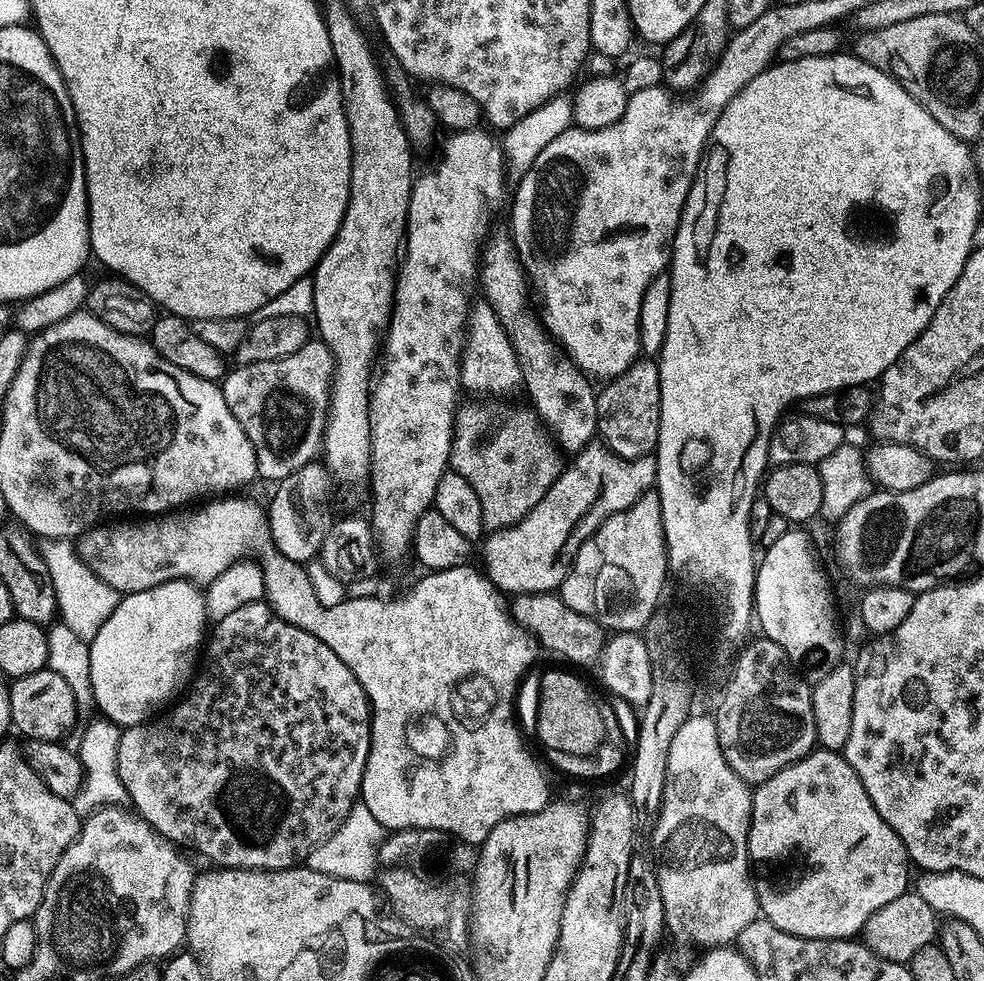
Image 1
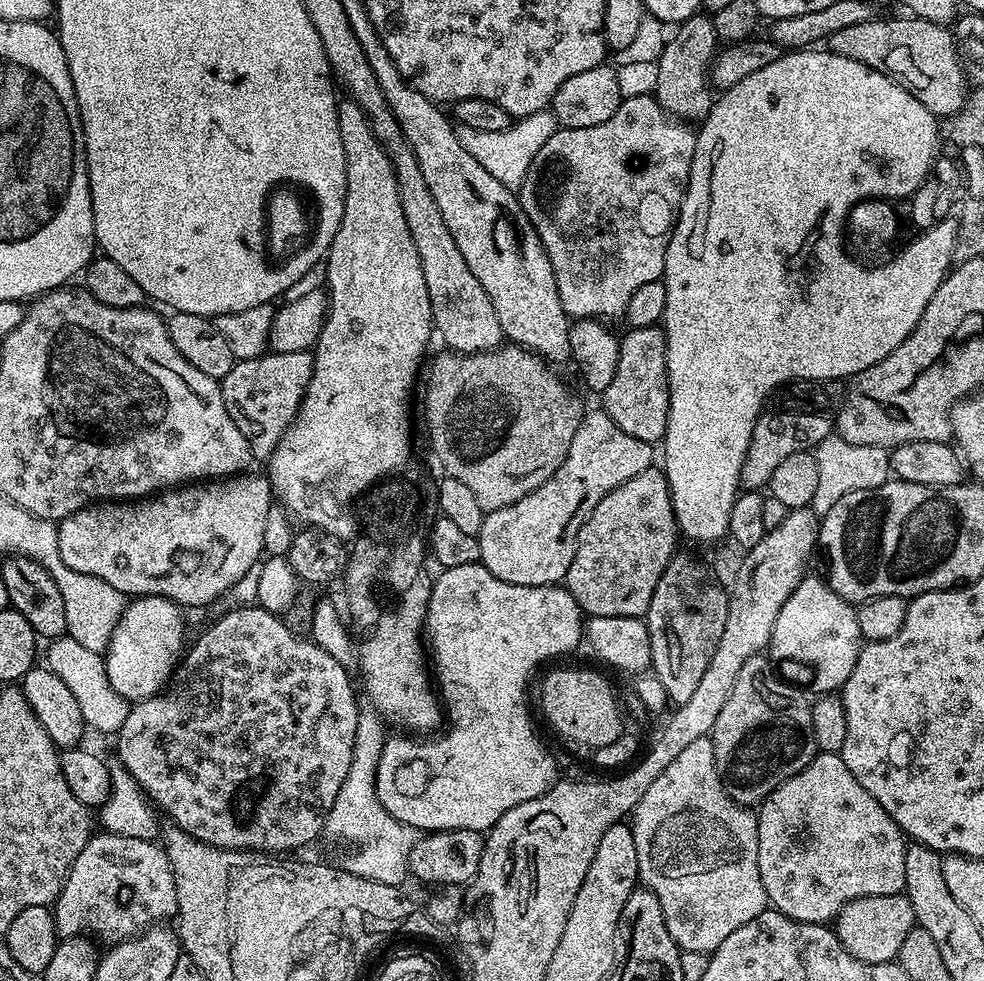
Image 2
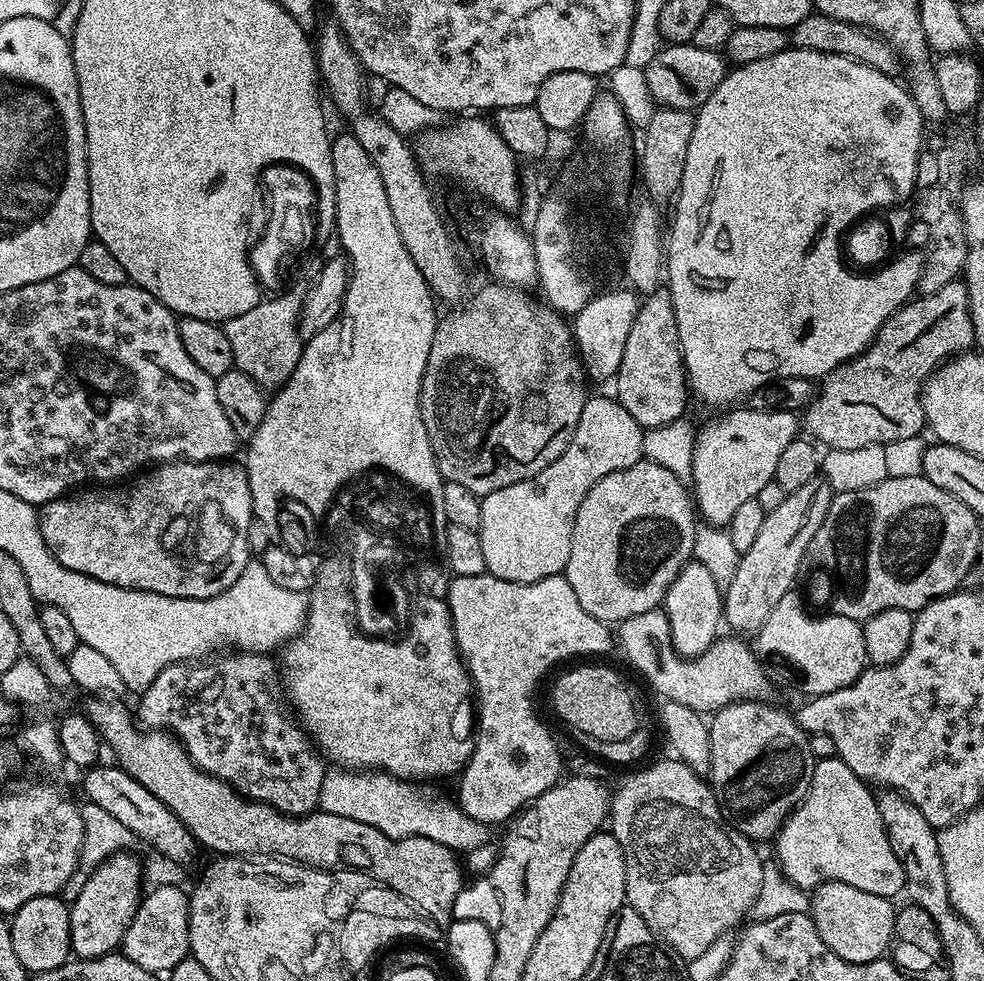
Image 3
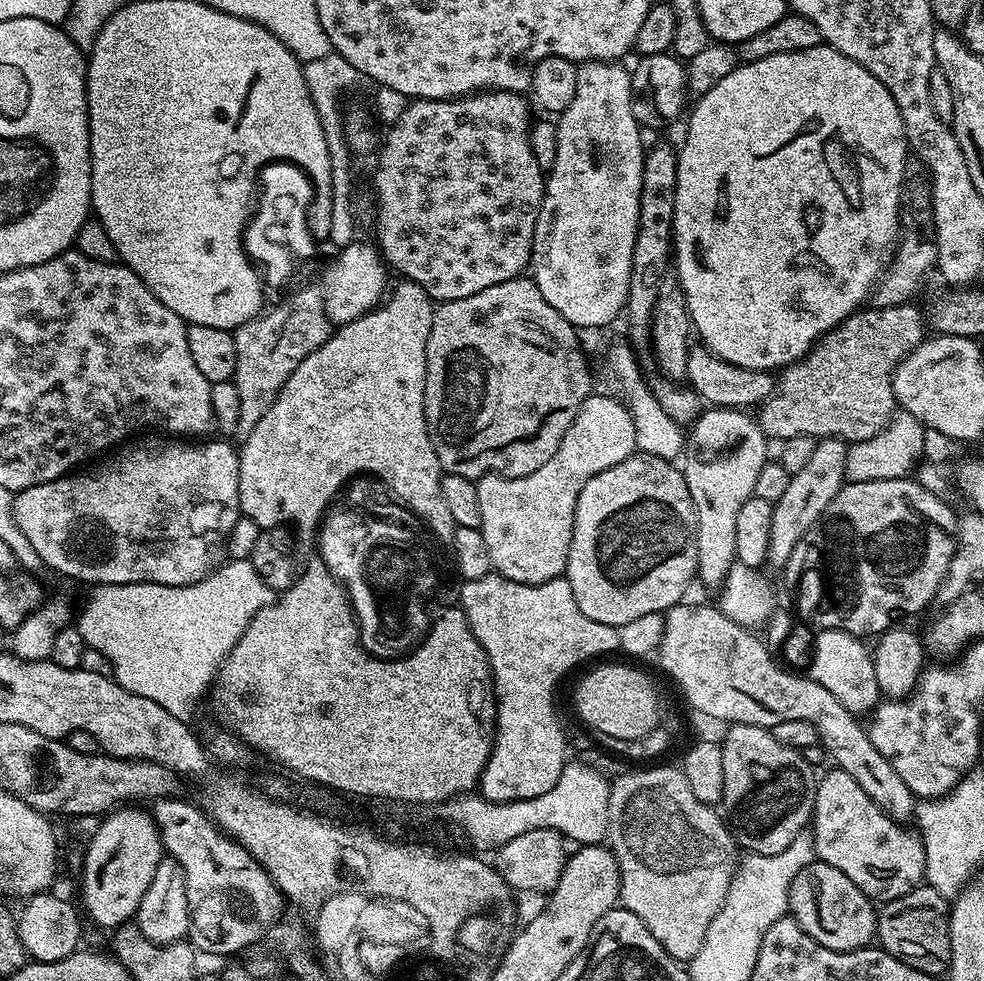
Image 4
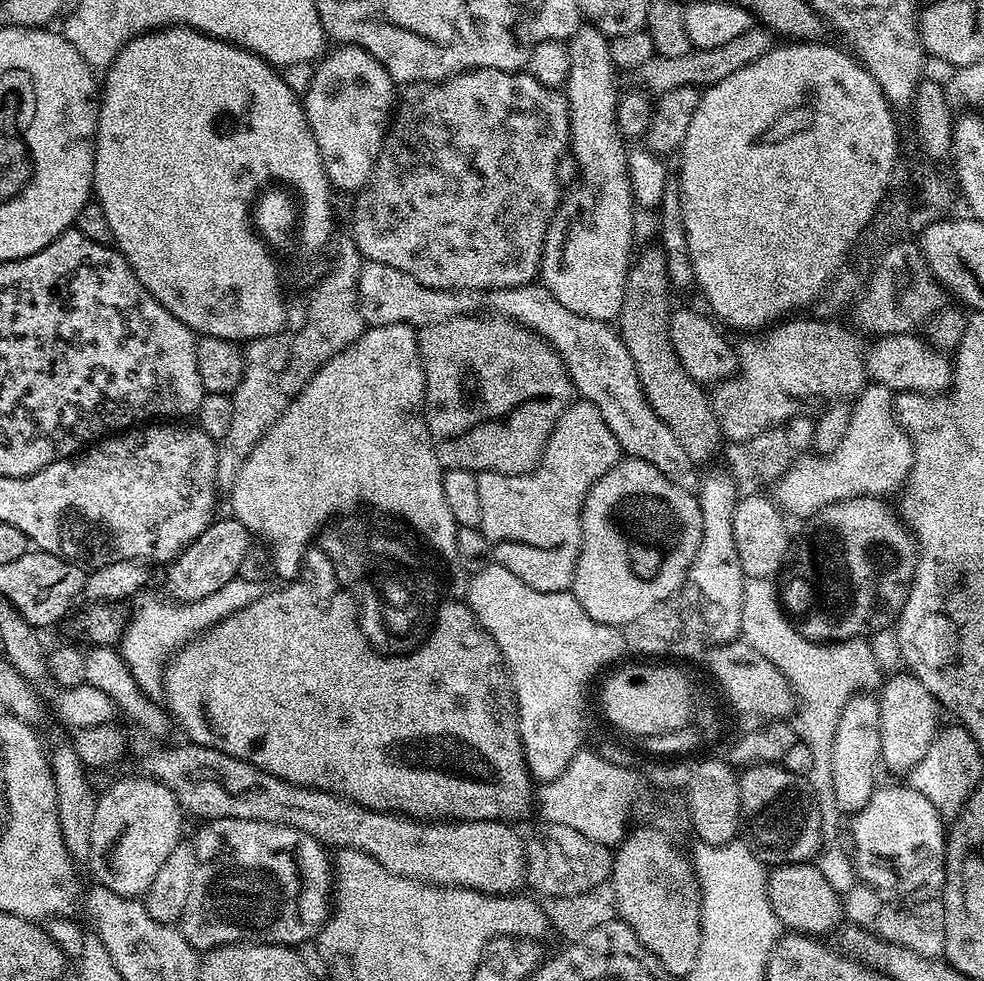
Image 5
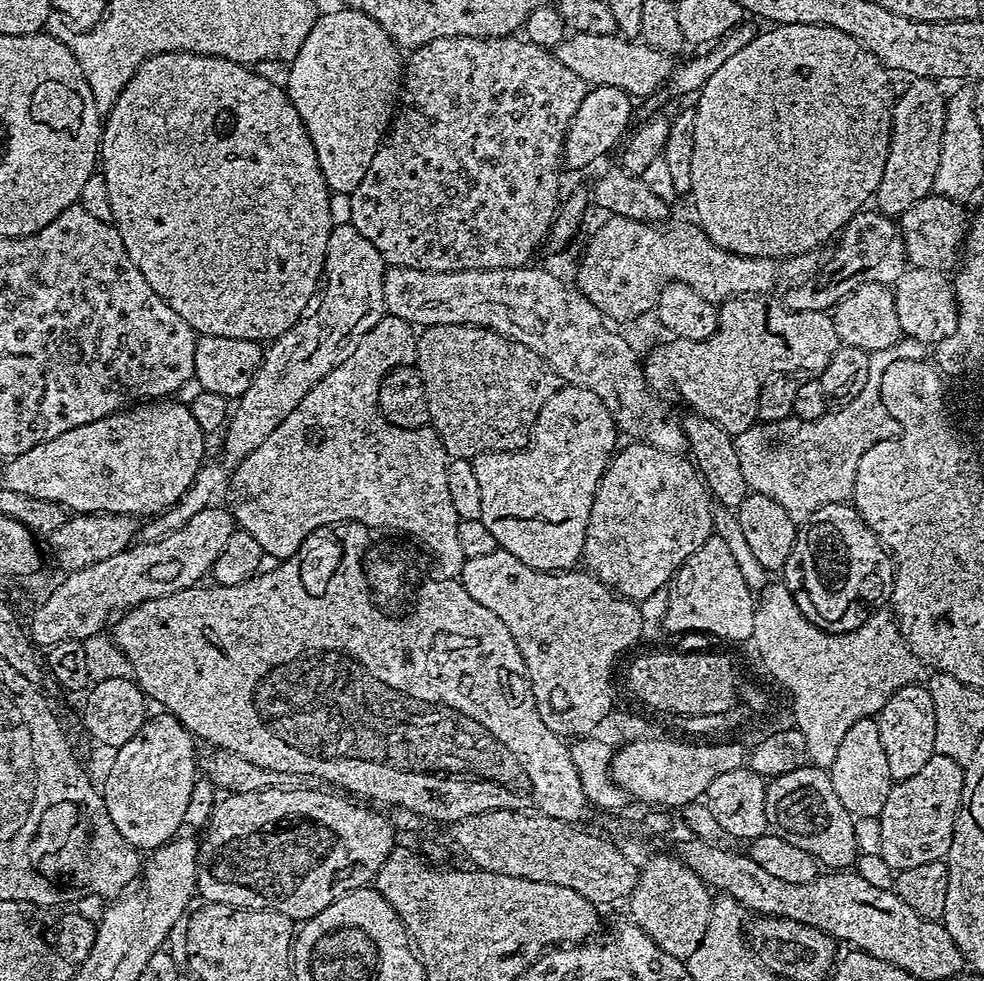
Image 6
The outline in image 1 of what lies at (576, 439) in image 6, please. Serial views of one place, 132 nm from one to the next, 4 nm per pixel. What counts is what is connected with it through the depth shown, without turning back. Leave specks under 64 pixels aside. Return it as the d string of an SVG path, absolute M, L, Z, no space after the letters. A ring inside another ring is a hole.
M593 442L575 453L573 460L576 461L561 471L554 486L546 490L542 502L538 502L526 518L514 526L491 533L483 541L483 571L501 593L552 592L559 589L564 575L572 567L572 556L564 556L564 551L576 528L580 528L580 540L590 538L598 526L606 522L606 518L638 502L641 494L653 491L656 483L656 458L652 454L627 460L611 452L603 443Z

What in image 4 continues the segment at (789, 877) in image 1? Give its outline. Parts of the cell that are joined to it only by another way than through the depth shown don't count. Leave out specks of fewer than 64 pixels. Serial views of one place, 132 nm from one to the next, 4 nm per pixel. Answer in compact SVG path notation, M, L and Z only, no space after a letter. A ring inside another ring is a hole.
M833 767L831 771L825 771L825 776L819 777L816 801L812 807L810 831L816 847L816 860L842 870L842 874L846 874L846 878L850 878L850 882L854 882L854 886L858 886L858 890L862 890L873 902L902 898L921 887L924 880L924 844L919 835L915 831L907 832L903 823L890 819L872 801L870 794L866 794L866 790L862 790L862 786L850 778L850 774L838 767Z

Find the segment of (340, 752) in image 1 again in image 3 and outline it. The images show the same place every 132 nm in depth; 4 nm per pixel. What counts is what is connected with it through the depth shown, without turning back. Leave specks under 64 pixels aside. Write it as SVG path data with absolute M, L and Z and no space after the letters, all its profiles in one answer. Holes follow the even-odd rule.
M260 650L244 651L248 652L228 652L225 656L213 655L199 662L166 666L158 678L150 682L148 689L139 693L140 705L134 708L135 719L145 730L175 736L202 771L224 781L241 796L255 800L257 804L269 804L275 812L282 812L285 816L306 816L317 811L320 802L326 775L325 757L315 743L312 745L308 741L309 733L295 719L292 721L288 717L289 709L281 685L280 688L276 685L279 680L281 683L282 676L276 673L276 664L268 657L271 655Z

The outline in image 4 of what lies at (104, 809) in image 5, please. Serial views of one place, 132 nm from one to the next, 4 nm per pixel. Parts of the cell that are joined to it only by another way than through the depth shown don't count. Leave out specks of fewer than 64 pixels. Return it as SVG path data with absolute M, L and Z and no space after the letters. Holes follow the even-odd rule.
M120 806L115 810L107 813L99 821L99 825L93 834L91 834L90 839L87 841L88 849L84 852L84 881L81 882L80 888L84 891L84 908L83 911L86 913L88 911L88 916L97 924L100 928L109 928L109 930L115 930L120 927L121 924L129 923L135 917L138 906L142 902L142 894L146 894L146 889L150 886L150 878L154 878L154 870L158 870L158 862L160 857L165 855L164 844L160 841L160 831L156 828L156 821L152 819L151 815L147 811L144 812L140 806Z

